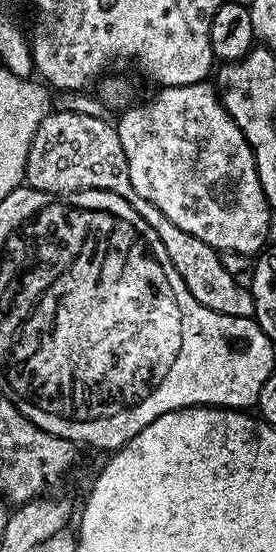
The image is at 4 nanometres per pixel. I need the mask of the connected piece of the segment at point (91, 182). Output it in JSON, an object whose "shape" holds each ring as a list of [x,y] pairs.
{"shape":[[[55,109],[46,115],[34,133],[32,144],[28,148],[26,161],[25,185],[40,192],[49,194],[75,194],[81,190],[107,190],[116,192],[116,196],[124,196],[144,221],[160,236],[160,244],[168,251],[168,262],[176,272],[180,272],[180,280],[204,304],[204,308],[212,308],[221,314],[233,318],[254,317],[254,297],[249,289],[242,286],[239,279],[228,268],[224,268],[222,255],[213,250],[204,240],[192,236],[192,232],[184,232],[176,228],[156,204],[148,204],[144,196],[132,188],[132,179],[128,176],[128,160],[124,156],[124,148],[120,145],[118,127],[106,118],[82,115],[80,112]]]}

